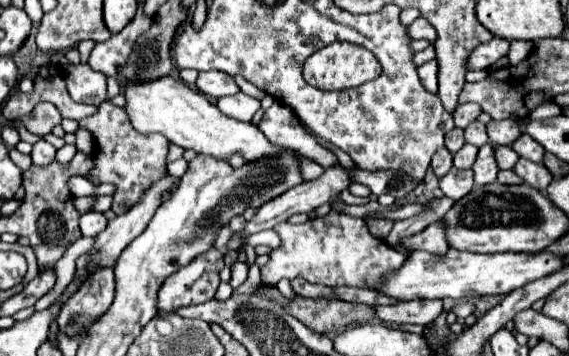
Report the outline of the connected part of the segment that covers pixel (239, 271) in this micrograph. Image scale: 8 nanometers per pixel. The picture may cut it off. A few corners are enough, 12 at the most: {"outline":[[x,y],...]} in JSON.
{"outline":[[235,262],[231,267],[230,285],[237,289],[248,276],[246,263]]}

